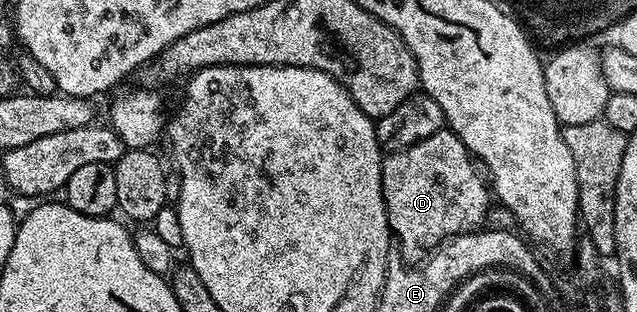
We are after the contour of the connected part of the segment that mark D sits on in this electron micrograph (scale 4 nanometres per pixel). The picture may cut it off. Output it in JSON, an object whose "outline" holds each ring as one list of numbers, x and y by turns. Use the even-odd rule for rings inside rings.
{"outline":[[451,130,435,132,430,134,430,138,422,138,409,148,389,152,383,157,383,161,382,194,388,211,388,226,395,243,396,240,400,243,399,255,405,261,415,261,412,259,419,252,431,253,445,240,485,227,487,220,484,219,488,216,488,196,490,200,489,185,468,147]]}

